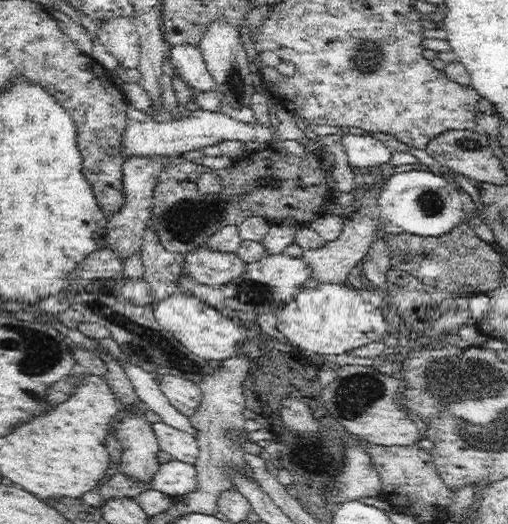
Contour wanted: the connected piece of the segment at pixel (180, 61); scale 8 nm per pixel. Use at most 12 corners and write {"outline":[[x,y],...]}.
{"outline":[[198,47],[169,48],[168,61],[194,93],[215,88]]}

